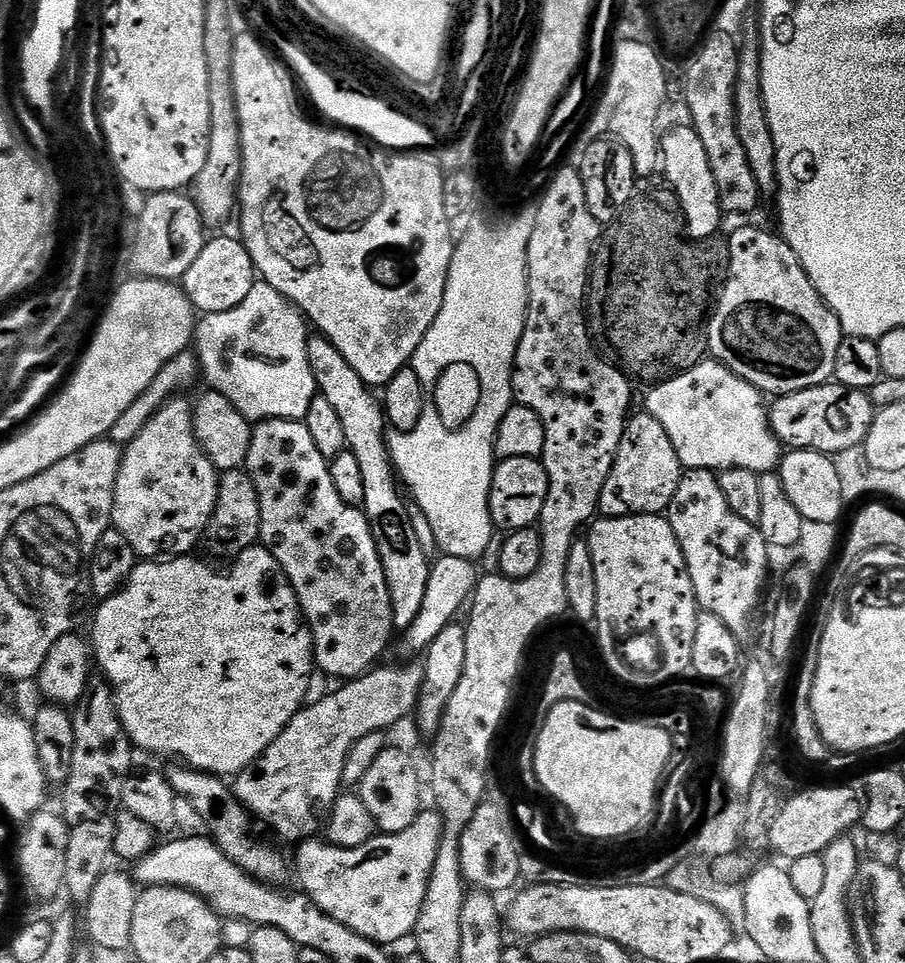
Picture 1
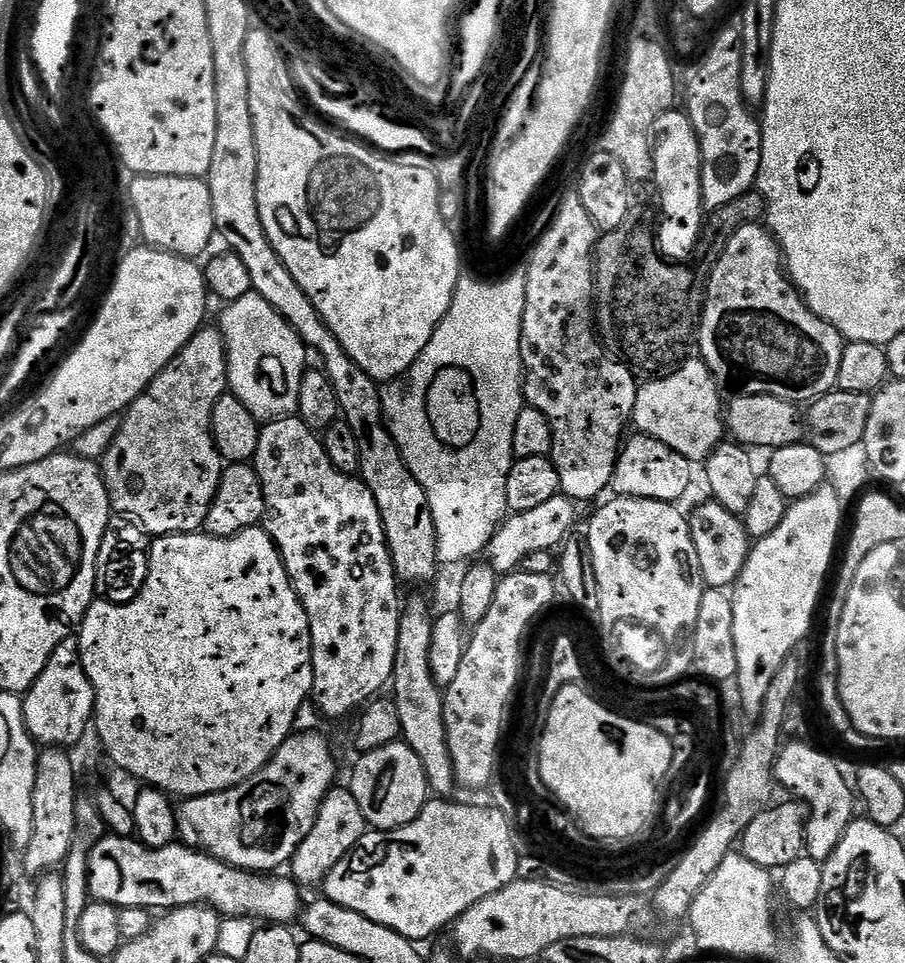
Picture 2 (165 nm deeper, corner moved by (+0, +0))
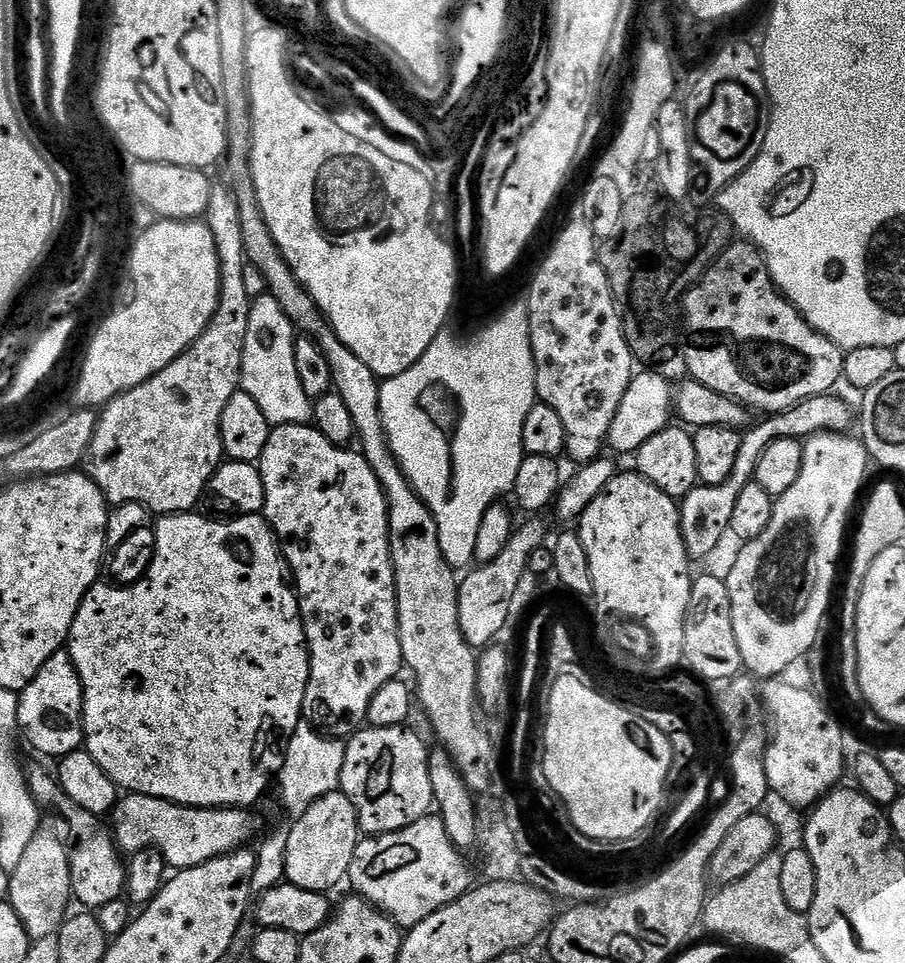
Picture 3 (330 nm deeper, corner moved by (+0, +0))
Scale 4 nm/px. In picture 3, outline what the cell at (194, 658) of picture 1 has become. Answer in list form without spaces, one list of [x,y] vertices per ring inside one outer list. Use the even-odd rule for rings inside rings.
[[[190,511],[164,514],[157,520],[160,521],[154,524],[156,549],[150,552],[148,573],[138,583],[127,586],[97,582],[80,603],[66,641],[66,651],[72,655],[84,687],[84,744],[94,762],[98,762],[98,766],[102,766],[102,770],[106,770],[109,778],[121,789],[128,788],[124,790],[129,793],[162,798],[184,804],[187,808],[251,809],[252,803],[267,790],[268,783],[279,777],[284,752],[304,715],[310,658],[308,639],[300,617],[300,601],[286,579],[278,541],[263,515],[209,518]]]

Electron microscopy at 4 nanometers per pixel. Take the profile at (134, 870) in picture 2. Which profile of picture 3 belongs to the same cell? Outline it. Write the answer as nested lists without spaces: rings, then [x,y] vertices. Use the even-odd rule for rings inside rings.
[[[36,768],[33,772],[27,773],[28,789],[32,791],[32,797],[36,799],[41,809],[48,810],[53,808],[56,812],[64,812],[64,820],[68,823],[68,836],[66,832],[66,840],[68,843],[68,861],[70,862],[70,878],[72,879],[72,895],[75,903],[83,906],[88,910],[95,910],[106,906],[106,902],[114,902],[121,899],[126,892],[126,864],[122,859],[122,853],[116,847],[114,832],[111,827],[104,825],[105,821],[101,817],[90,814],[90,810],[82,810],[81,808],[70,806],[68,795],[60,788],[59,779],[55,775],[52,776],[44,768]]]

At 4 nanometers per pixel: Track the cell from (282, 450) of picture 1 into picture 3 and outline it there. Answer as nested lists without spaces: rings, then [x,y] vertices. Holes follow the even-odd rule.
[[[311,423],[281,424],[273,427],[270,438],[266,442],[266,450],[262,450],[260,455],[258,467],[262,474],[262,486],[266,486],[266,502],[262,515],[272,528],[283,559],[290,569],[290,576],[294,581],[294,591],[300,601],[300,617],[304,623],[304,633],[308,639],[310,678],[304,695],[303,719],[311,724],[317,732],[323,732],[333,738],[351,737],[367,721],[370,700],[374,698],[374,694],[378,694],[378,690],[382,690],[382,686],[386,686],[386,682],[397,679],[405,667],[400,631],[398,630],[396,579],[392,569],[392,555],[388,541],[388,503],[384,497],[384,491],[378,478],[374,478],[374,470],[370,470],[366,458],[360,455],[359,451],[353,450],[351,447],[334,446],[334,442],[322,438],[322,434]]]

